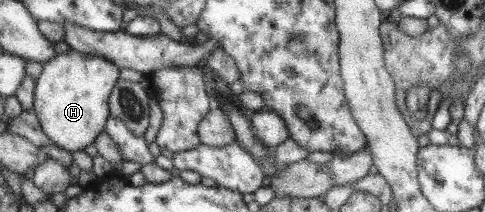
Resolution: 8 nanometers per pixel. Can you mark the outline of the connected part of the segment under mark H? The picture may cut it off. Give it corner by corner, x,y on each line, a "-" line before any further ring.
78,50
60,53
46,62
34,90
34,113
52,144
70,153
84,151
94,144
111,115
108,100
119,79
118,66
105,58
81,54

